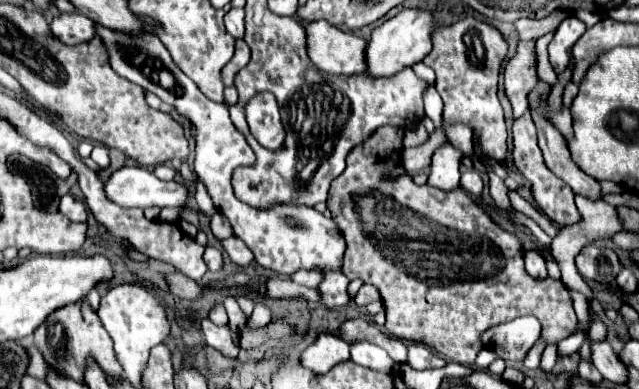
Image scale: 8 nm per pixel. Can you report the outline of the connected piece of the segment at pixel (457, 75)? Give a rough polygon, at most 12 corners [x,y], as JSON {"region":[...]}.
{"region":[[474,17],[440,27],[424,63],[444,121],[476,123],[482,151],[508,155],[496,97],[508,45]]}

